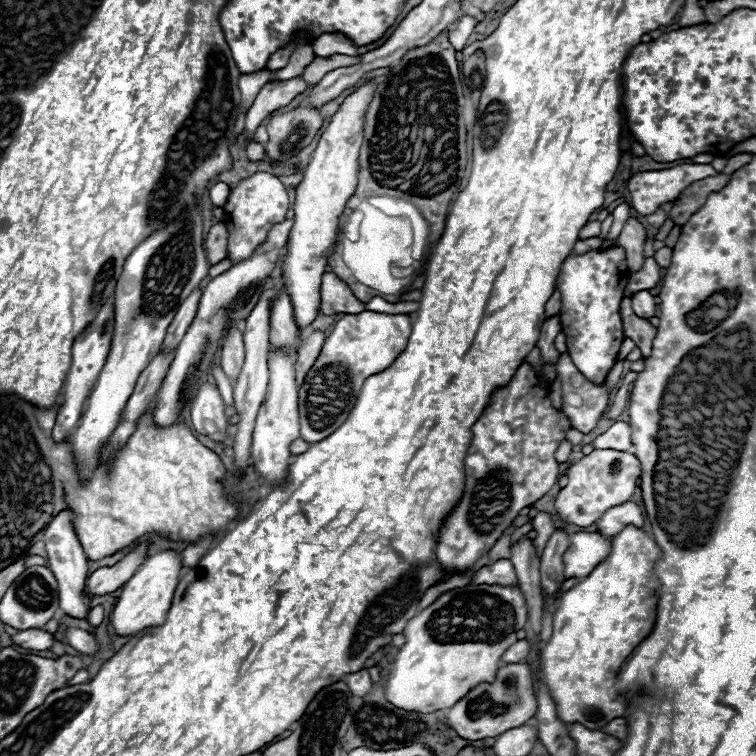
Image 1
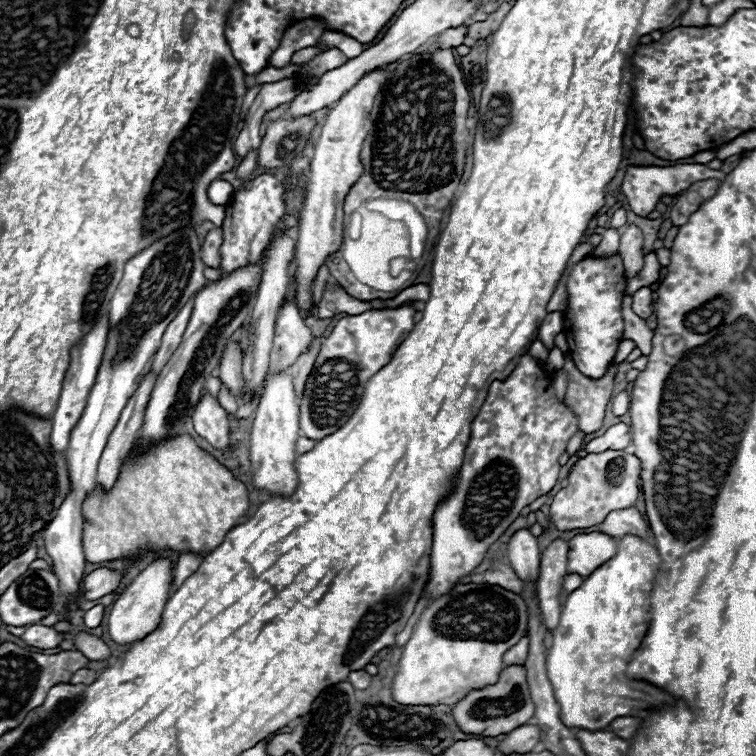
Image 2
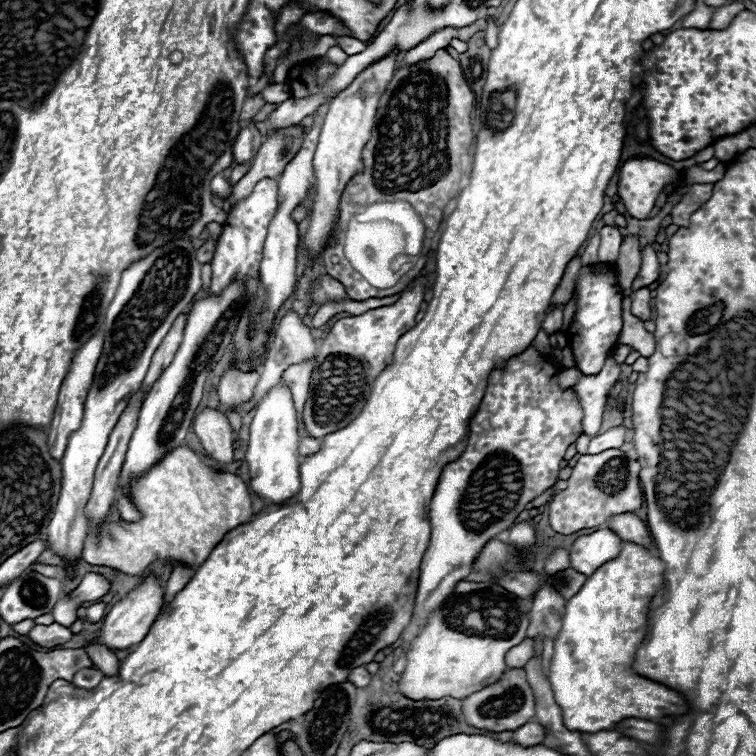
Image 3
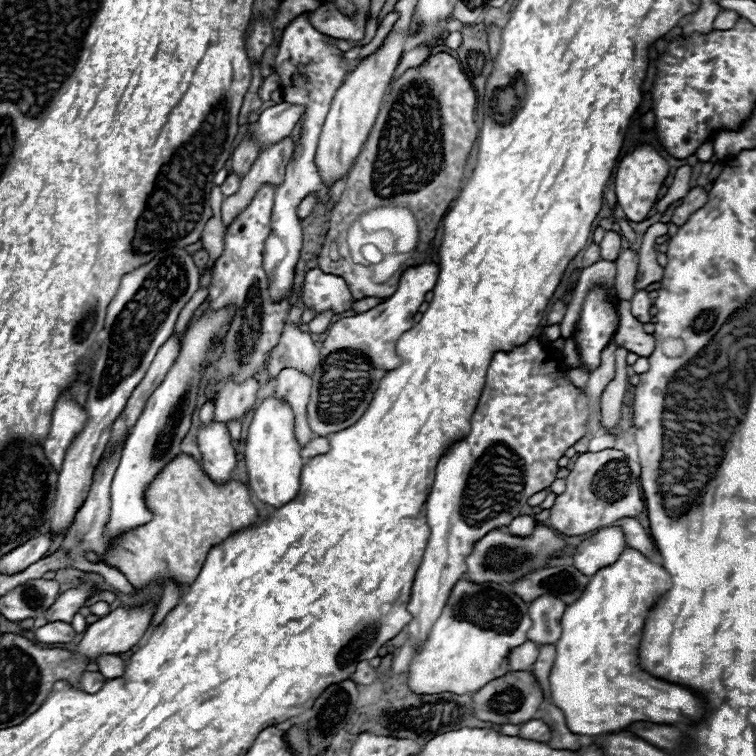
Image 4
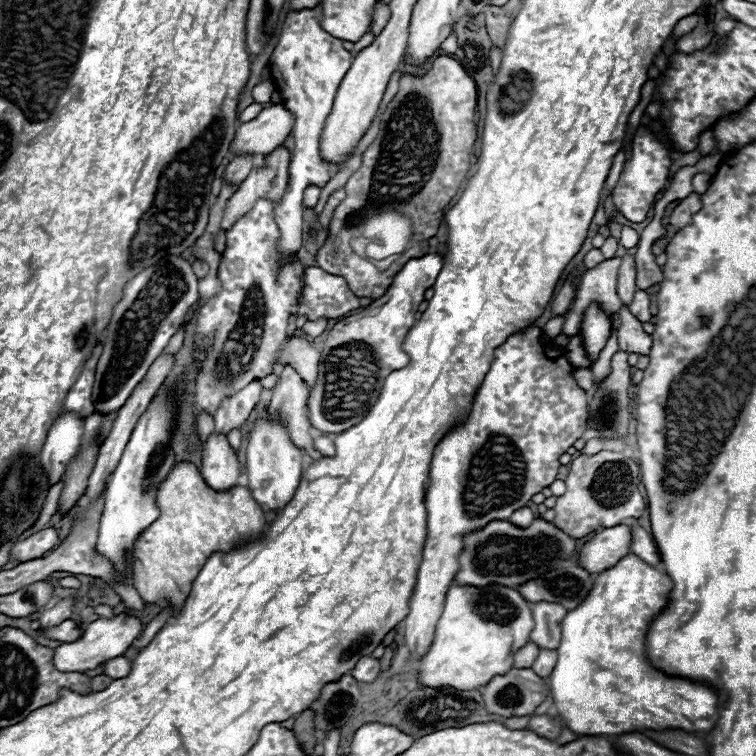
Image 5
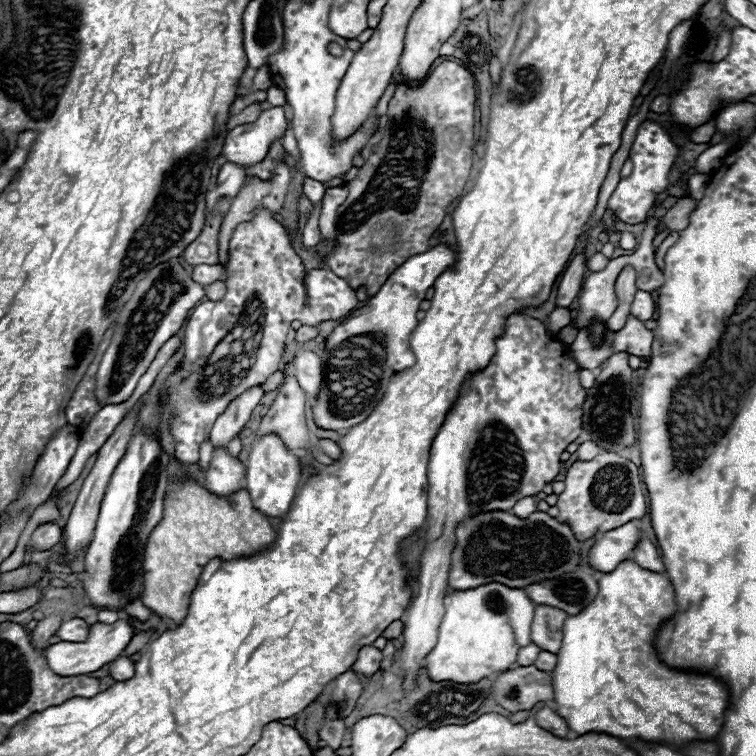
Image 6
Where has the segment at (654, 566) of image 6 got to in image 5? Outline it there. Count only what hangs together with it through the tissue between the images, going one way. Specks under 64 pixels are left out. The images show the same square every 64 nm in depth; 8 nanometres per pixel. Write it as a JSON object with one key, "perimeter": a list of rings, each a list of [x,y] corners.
{"perimeter":[[[632,524],[630,530],[632,530],[630,550],[636,552],[644,562],[648,562],[652,566],[660,566],[660,554],[658,554],[658,548],[656,548],[652,536],[644,528],[640,528],[636,524]]]}

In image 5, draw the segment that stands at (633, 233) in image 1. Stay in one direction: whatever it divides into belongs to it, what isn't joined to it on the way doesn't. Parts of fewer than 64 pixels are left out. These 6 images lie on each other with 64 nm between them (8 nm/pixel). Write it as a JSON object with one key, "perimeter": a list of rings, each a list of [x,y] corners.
{"perimeter":[[[622,256],[622,264],[618,268],[618,296],[622,304],[630,304],[636,292],[636,262],[634,256]]]}

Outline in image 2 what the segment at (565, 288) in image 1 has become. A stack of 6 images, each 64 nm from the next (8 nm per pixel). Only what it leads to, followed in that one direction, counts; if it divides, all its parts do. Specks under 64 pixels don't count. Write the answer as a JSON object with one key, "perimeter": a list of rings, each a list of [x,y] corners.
{"perimeter":[[[620,254],[598,258],[586,256],[578,264],[572,266],[570,276],[566,280],[568,306],[564,310],[564,334],[568,340],[570,356],[576,368],[588,378],[602,378],[610,364],[614,362],[614,354],[618,344],[622,342],[622,314],[620,302],[626,290],[624,264]]]}

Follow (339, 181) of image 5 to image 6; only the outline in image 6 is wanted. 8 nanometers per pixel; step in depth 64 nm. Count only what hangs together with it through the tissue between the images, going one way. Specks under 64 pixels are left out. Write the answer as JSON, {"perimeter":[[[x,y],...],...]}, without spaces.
{"perimeter":[[[316,204],[314,206],[314,214],[306,222],[306,226],[302,228],[302,242],[304,242],[304,246],[316,246],[320,242],[320,230],[318,230],[318,216],[320,216],[320,211],[320,204]]]}

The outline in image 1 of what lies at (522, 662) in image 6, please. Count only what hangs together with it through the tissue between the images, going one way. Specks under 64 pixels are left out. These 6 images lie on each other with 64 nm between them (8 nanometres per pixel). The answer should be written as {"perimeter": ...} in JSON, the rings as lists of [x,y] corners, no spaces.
{"perimeter":[[[518,640],[516,644],[512,644],[504,654],[502,654],[502,662],[512,664],[512,660],[524,660],[530,652],[530,644],[528,640]]]}

